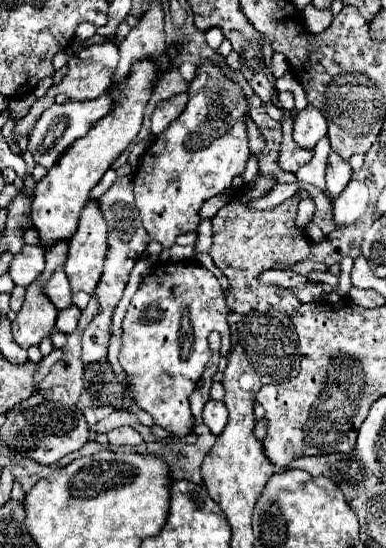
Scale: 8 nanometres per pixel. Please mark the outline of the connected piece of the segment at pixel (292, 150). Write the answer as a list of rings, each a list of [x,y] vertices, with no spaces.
[[[285,118],[283,120],[283,142],[281,142],[281,152],[279,152],[279,168],[287,170],[287,172],[297,172],[303,164],[307,164],[313,158],[313,150],[305,150],[301,146],[295,144],[295,140],[291,138],[291,128],[293,128],[293,120]]]

